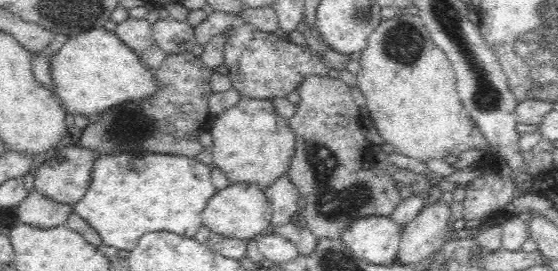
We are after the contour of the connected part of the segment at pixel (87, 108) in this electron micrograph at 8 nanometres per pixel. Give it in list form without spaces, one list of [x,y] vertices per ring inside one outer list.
[[[104,28],[70,37],[51,57],[52,92],[68,114],[93,116],[124,101],[152,99],[152,95],[158,93],[155,71],[151,71],[114,32]]]

